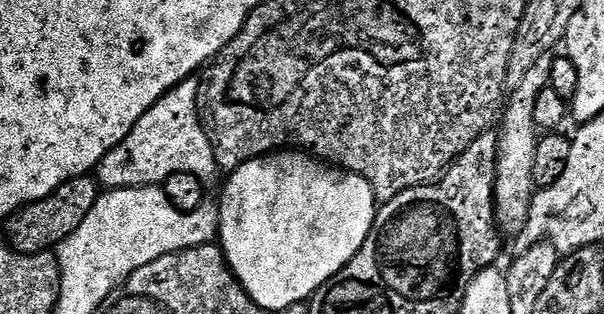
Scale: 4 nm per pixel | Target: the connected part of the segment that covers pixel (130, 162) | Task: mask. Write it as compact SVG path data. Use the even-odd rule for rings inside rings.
M195 77L179 82L172 91L155 102L134 124L130 136L122 140L96 166L94 177L105 191L135 186L160 186L175 174L193 174L209 180L218 174L212 141L204 131L198 108L199 81Z

